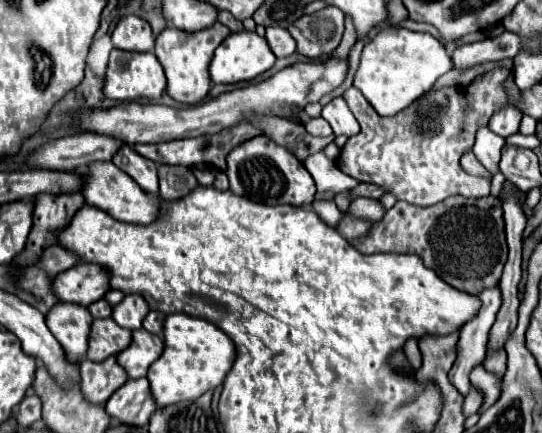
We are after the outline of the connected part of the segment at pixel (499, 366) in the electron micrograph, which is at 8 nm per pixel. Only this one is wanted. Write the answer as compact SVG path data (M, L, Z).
M496 351L492 357L488 357L488 361L484 363L486 369L492 369L492 373L500 373L500 377L504 375L506 369L506 351Z

